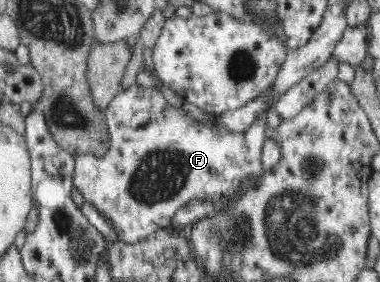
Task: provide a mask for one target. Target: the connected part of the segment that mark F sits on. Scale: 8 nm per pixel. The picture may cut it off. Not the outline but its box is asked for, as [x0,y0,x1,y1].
[72,84,271,243]

